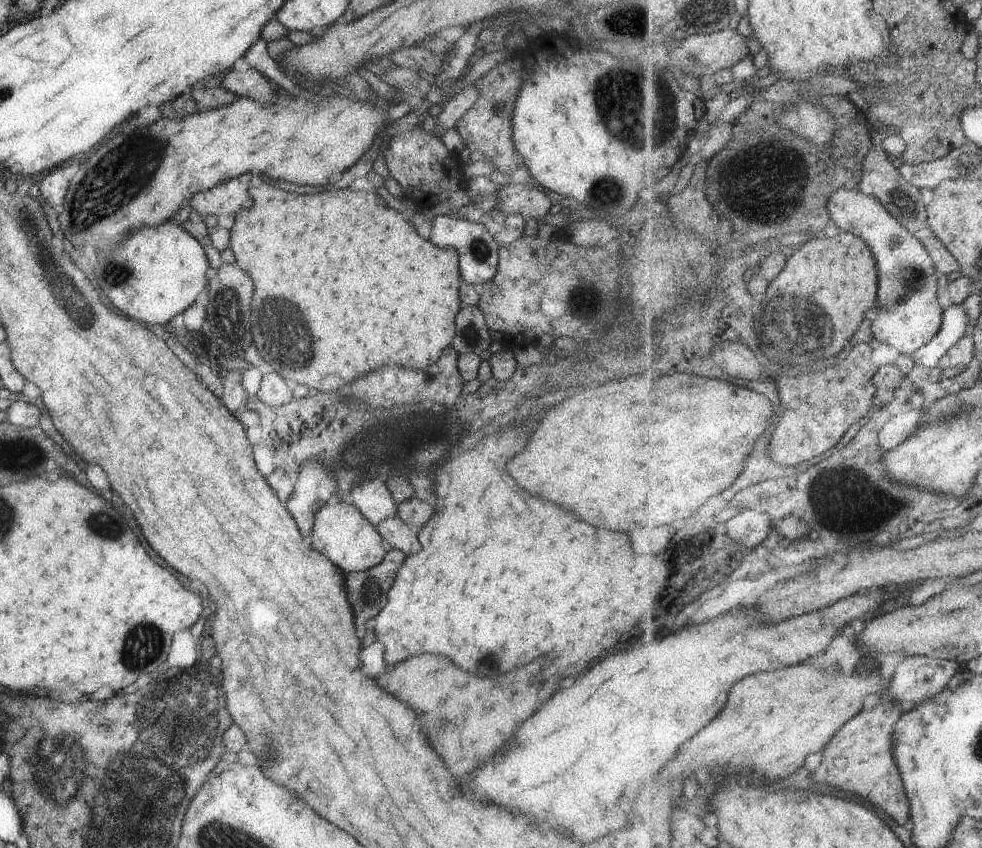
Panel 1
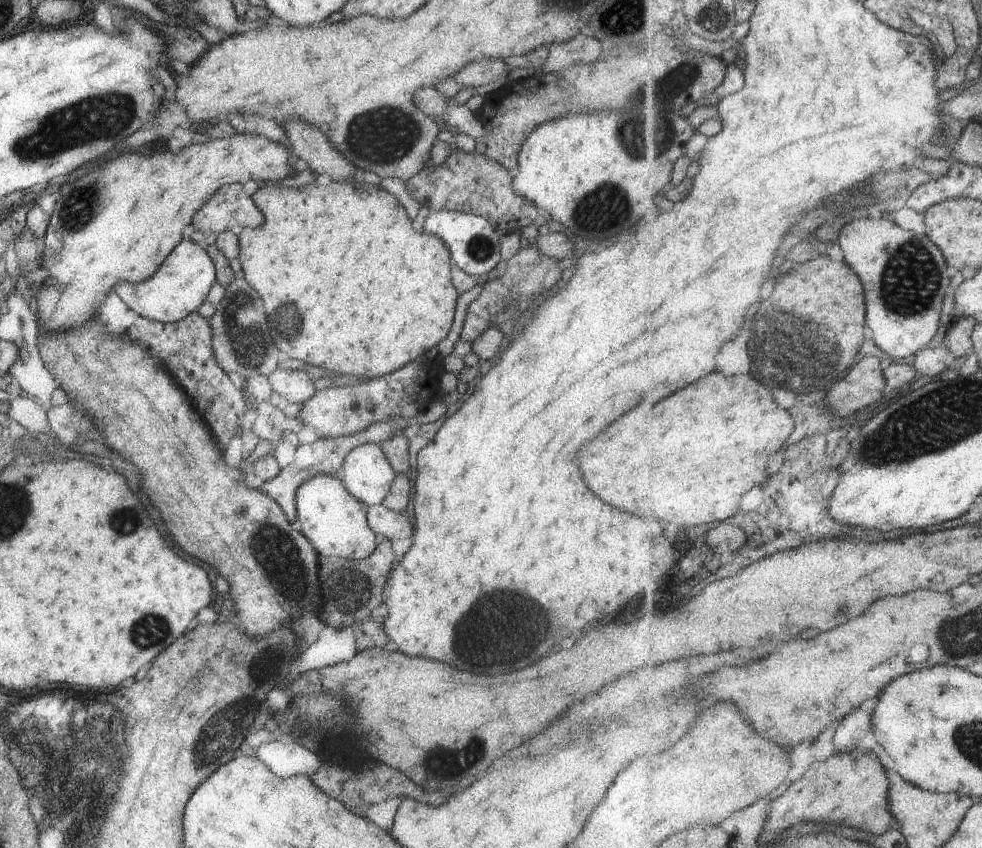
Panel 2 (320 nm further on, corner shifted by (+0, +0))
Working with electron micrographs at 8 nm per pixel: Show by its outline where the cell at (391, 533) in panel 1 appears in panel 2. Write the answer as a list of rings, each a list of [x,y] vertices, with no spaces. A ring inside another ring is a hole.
[[[382,502],[368,506],[366,521],[377,539],[405,540],[411,536],[412,525],[409,521],[402,516],[401,512],[383,506]]]

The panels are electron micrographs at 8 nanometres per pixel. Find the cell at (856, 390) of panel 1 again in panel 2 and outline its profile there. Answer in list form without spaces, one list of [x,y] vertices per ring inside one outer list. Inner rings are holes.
[[[877,356],[863,357],[848,375],[828,392],[828,407],[841,416],[849,416],[883,398],[886,375]]]

